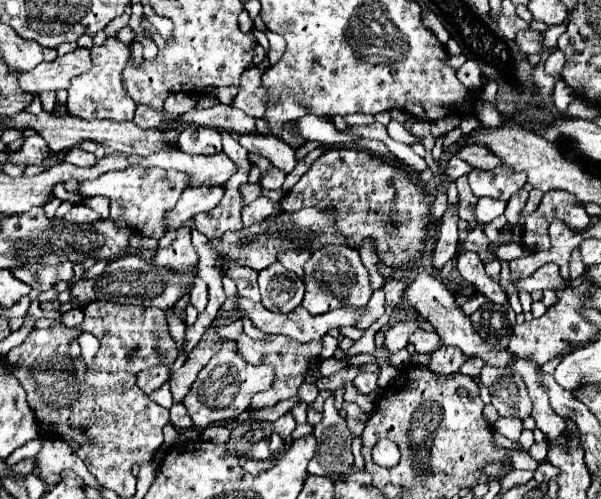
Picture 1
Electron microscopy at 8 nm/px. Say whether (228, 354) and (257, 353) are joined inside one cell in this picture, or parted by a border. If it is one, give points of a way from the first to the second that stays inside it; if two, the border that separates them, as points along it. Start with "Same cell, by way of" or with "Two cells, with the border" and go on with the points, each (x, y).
Two cells, with the border (236, 342), (239, 355), (244, 360), (255, 365), (270, 365), (275, 370), (272, 387), (269, 390), (257, 393), (253, 397), (250, 407)

